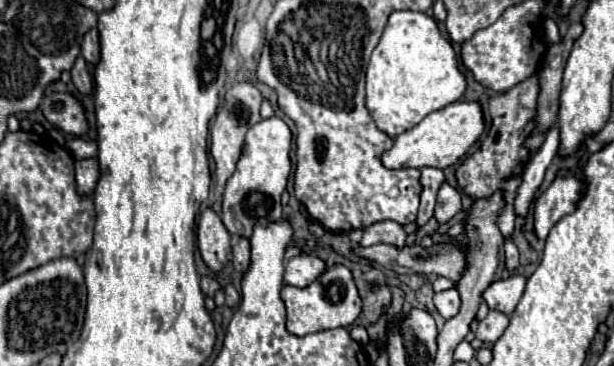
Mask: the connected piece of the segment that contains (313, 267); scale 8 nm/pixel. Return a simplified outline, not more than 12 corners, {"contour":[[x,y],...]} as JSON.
{"contour":[[299,254],[285,266],[285,282],[307,286],[327,264],[315,254]]}

